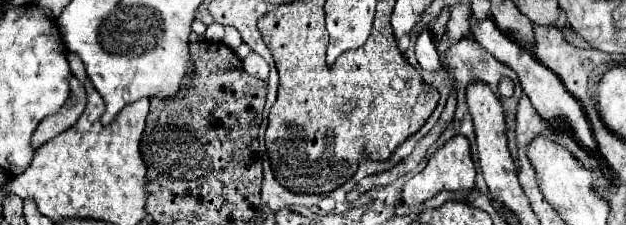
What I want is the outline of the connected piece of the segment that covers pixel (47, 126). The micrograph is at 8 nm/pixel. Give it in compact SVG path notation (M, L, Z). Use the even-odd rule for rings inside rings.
M71 78L69 90L71 90L71 98L67 100L67 104L57 114L41 120L41 124L37 126L37 132L33 134L33 148L43 146L51 138L55 138L57 134L69 130L77 122L81 112L85 110L85 88L83 88L83 84L77 78Z

